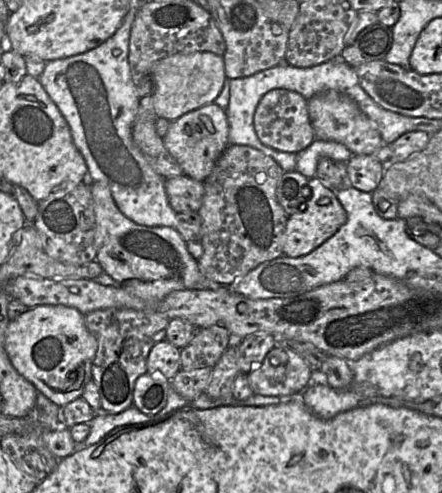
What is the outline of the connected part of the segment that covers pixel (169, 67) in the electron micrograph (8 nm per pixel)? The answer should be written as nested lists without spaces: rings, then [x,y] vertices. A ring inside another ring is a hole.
[[[211,52],[174,54],[159,60],[151,70],[153,107],[158,118],[174,121],[182,115],[214,103],[219,96],[225,79],[222,56]]]

